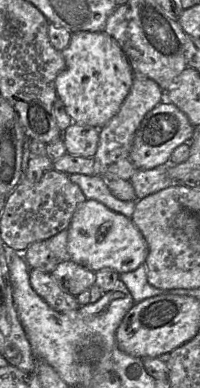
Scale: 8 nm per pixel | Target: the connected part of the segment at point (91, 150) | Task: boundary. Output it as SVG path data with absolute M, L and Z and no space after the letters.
M73 123L62 131L60 138L65 144L67 153L84 158L94 158L100 130L96 127Z

